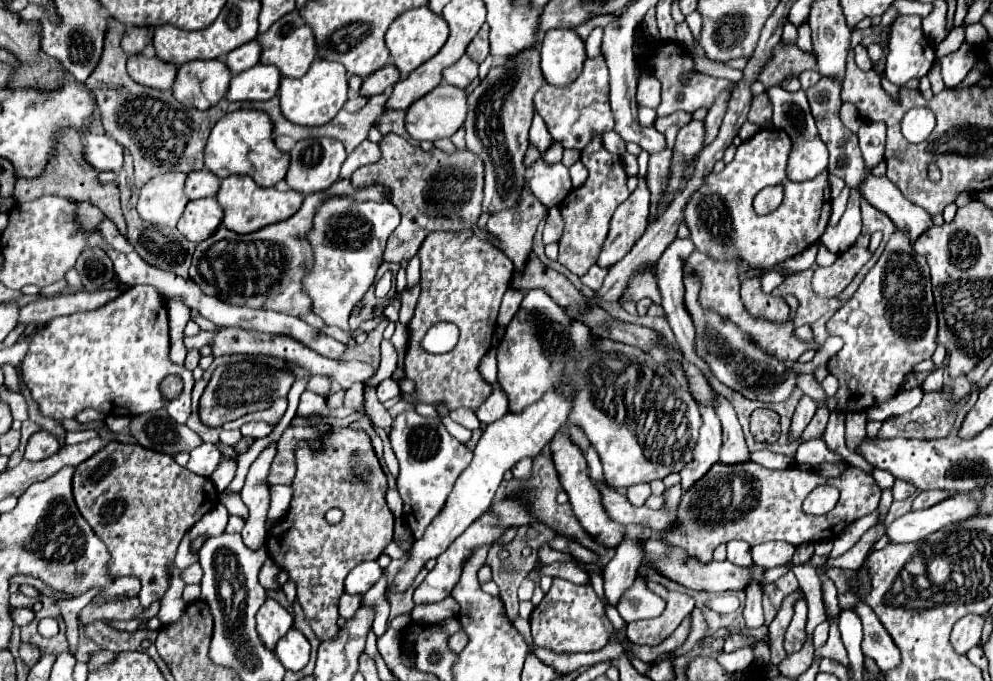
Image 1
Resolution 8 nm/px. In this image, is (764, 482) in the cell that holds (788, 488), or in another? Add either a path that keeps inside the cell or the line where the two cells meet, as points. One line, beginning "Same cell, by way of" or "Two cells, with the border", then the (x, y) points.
Same cell, by way of (764, 483)

